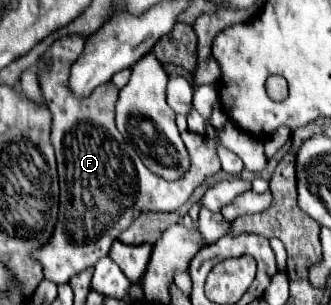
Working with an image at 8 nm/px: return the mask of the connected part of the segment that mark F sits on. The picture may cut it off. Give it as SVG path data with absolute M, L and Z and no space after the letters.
M82 36L58 38L42 56L44 60L52 60L50 70L42 70L38 74L44 100L52 112L52 144L56 148L60 174L60 214L54 238L34 256L44 268L44 278L56 284L64 284L82 270L96 266L96 262L110 252L112 242L138 218L142 210L178 210L208 176L214 176L220 170L218 145L235 152L256 174L262 172L268 164L268 158L264 156L264 146L256 138L246 136L234 122L226 122L226 128L218 132L216 140L210 140L208 136L190 130L181 133L190 154L190 168L182 178L168 182L152 174L140 162L140 156L132 150L132 146L124 142L122 134L114 124L114 104L118 98L118 88L112 82L96 88L84 100L72 98L70 90L66 90L66 72L70 70L70 56L80 56L82 50Z

